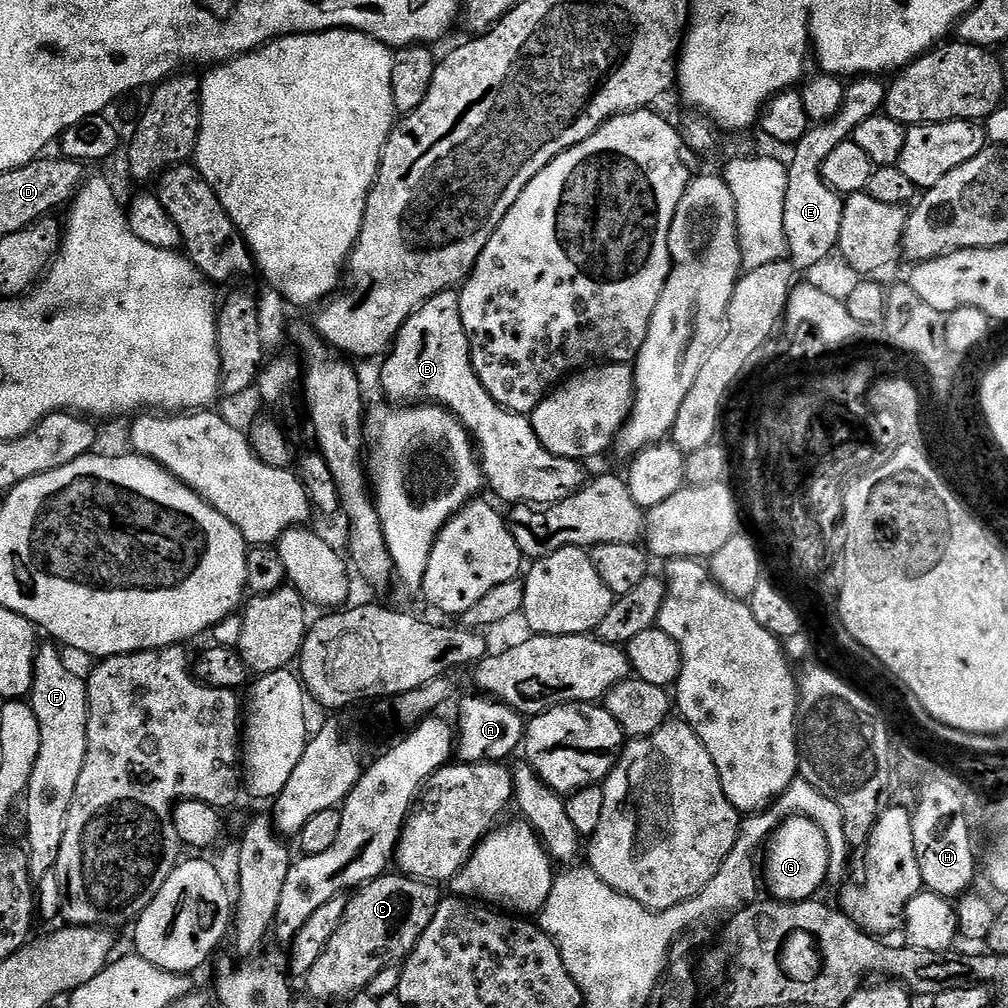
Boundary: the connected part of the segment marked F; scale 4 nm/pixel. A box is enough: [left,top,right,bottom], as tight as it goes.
[24,642,88,878]

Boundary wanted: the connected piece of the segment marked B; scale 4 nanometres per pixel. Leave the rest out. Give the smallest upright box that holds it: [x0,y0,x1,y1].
[380,291,586,506]

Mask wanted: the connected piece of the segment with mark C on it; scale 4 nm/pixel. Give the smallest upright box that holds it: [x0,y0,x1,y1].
[306,874,438,1004]

